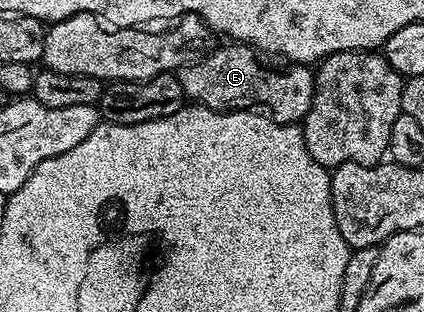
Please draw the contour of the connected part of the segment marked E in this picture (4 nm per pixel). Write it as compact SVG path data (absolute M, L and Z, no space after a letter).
M225 42L222 48L214 47L200 60L184 64L175 75L186 97L202 108L248 110L258 112L261 116L270 116L280 124L300 125L307 110L311 110L315 90L314 69L307 64L285 62L282 63L281 72L276 72L260 58L248 44Z

